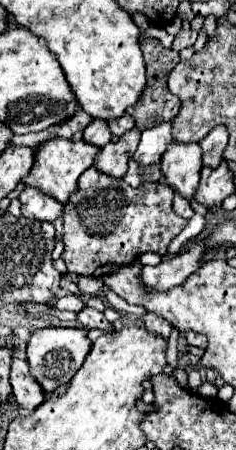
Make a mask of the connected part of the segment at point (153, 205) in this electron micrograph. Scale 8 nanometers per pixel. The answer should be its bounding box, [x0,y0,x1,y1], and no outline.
[61,173,187,277]

